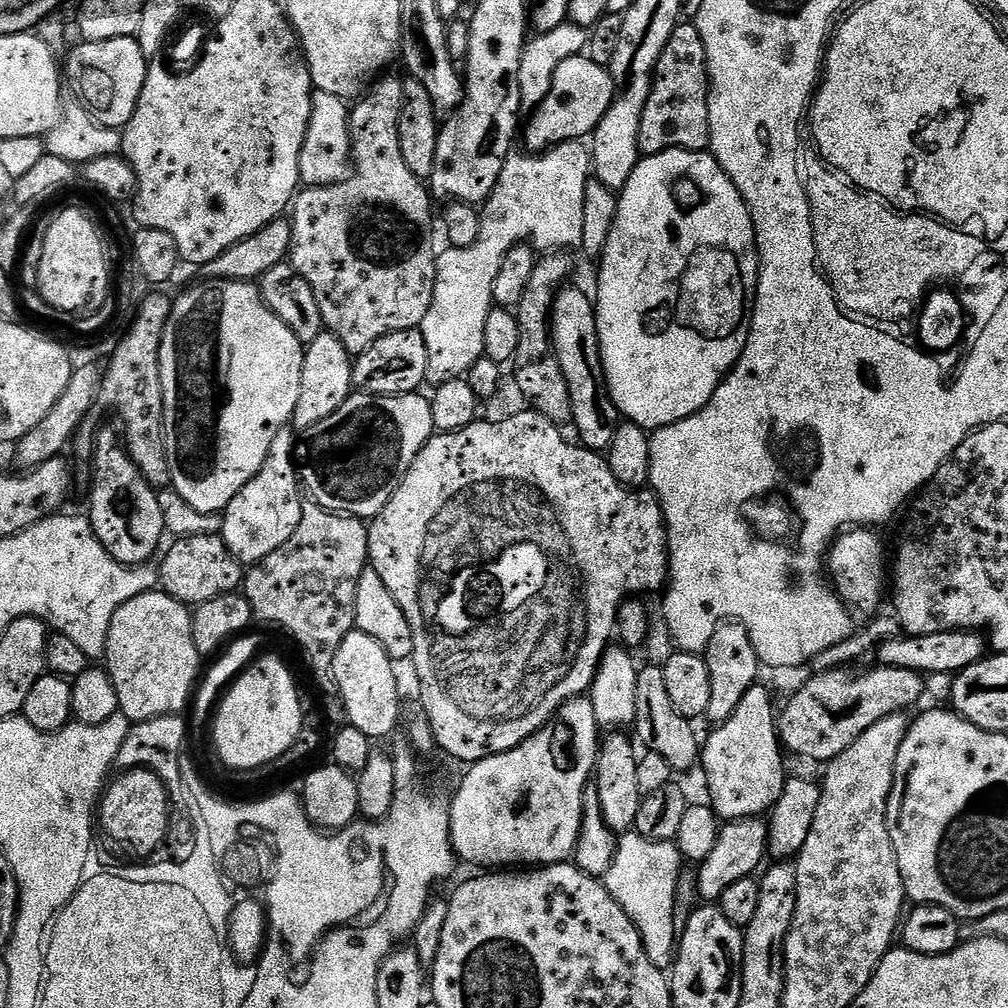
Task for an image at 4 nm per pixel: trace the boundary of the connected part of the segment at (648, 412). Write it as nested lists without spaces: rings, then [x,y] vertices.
[[[671,148],[660,152],[657,156],[644,156],[637,164],[624,188],[619,189],[616,201],[616,217],[610,230],[610,238],[606,238],[604,252],[598,258],[600,273],[596,276],[596,330],[600,343],[600,367],[602,380],[606,385],[608,396],[616,407],[617,413],[627,423],[636,424],[645,430],[665,428],[674,422],[682,422],[694,413],[701,412],[710,402],[714,390],[724,381],[738,362],[742,350],[748,341],[750,323],[750,305],[756,294],[756,276],[752,275],[758,268],[756,255],[756,231],[750,210],[738,194],[734,182],[722,170],[722,166],[711,151],[691,152],[681,148]]]

